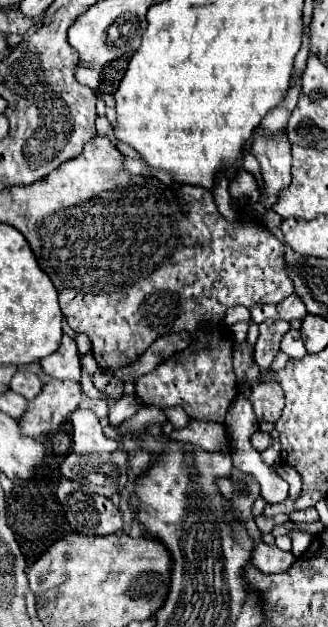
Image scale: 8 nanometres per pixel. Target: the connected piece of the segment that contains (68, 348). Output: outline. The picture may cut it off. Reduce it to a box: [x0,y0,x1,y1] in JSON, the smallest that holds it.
[40,335,80,383]

